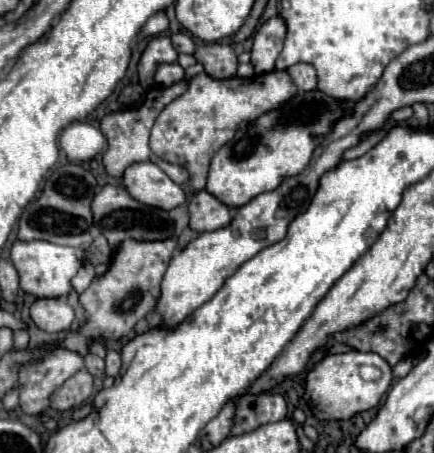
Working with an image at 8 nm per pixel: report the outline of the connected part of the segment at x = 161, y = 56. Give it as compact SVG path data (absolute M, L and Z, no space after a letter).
M155 36L147 44L143 56L138 63L138 81L145 88L150 89L154 85L153 70L157 64L163 62L177 62L177 52L175 46L171 44L169 36Z

